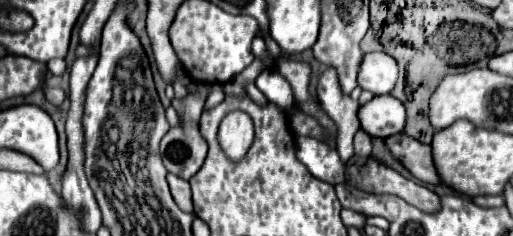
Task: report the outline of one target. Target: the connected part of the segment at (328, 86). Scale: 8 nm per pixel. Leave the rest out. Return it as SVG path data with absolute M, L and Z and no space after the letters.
M328 68L316 86L318 98L324 104L324 110L332 114L332 120L336 120L336 126L340 128L340 148L338 154L342 162L346 164L354 156L352 138L356 130L360 128L358 120L358 102L354 102L350 96L346 96L338 82L338 72L334 68Z

